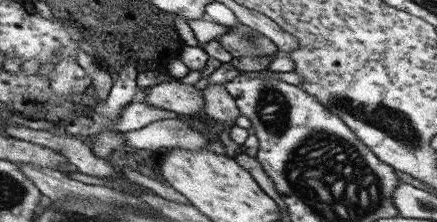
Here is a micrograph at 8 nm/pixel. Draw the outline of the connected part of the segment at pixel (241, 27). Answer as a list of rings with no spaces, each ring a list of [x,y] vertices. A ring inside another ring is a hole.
[[[241,22],[229,27],[231,32],[220,36],[218,41],[224,50],[229,51],[233,57],[254,57],[280,54],[274,43],[252,27]]]

